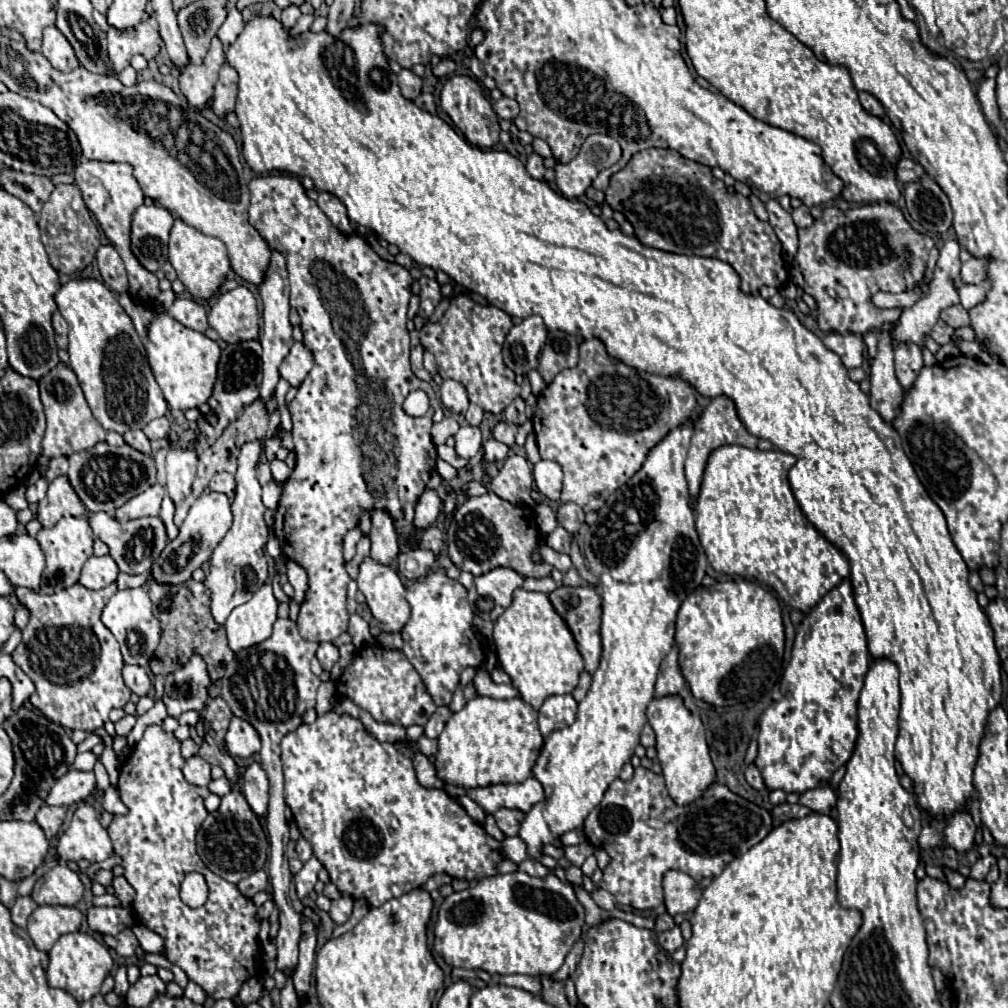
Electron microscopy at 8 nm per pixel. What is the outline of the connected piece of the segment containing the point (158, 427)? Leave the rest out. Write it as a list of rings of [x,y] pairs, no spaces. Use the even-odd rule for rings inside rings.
[[[160,417],[160,419],[150,421],[142,431],[150,441],[160,441],[168,435],[168,429],[170,429],[170,421],[166,417]]]

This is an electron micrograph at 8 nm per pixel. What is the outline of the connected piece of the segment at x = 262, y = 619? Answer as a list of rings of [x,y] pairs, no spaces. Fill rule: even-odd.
[[[266,583],[260,587],[252,599],[236,607],[226,621],[228,647],[238,653],[266,641],[272,635],[272,625],[276,621],[278,601],[272,593],[272,585]]]

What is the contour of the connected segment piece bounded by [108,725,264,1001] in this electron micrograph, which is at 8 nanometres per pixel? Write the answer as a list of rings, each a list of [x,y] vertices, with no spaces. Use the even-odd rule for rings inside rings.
[[[150,725],[146,729],[144,737],[136,743],[130,757],[120,765],[118,793],[120,793],[122,803],[128,807],[128,813],[114,817],[114,821],[108,827],[108,835],[114,845],[114,855],[122,859],[124,877],[136,891],[132,907],[138,913],[140,923],[164,939],[162,955],[170,963],[178,965],[188,975],[190,981],[198,983],[210,999],[236,1001],[242,983],[252,975],[260,977],[264,973],[260,945],[258,945],[260,921],[256,917],[254,901],[246,899],[234,883],[228,883],[226,879],[212,873],[196,853],[196,833],[208,815],[204,807],[204,799],[210,791],[208,787],[190,785],[184,779],[182,775],[184,757],[180,753],[180,745],[182,745],[180,739],[176,739],[174,733],[166,733],[160,725]],[[192,871],[202,873],[210,889],[208,901],[198,909],[192,909],[186,903],[182,903],[178,895],[184,875]]]

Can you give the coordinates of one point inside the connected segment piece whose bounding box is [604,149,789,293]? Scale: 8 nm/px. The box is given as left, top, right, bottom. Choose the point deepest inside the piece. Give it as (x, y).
(674, 204)

